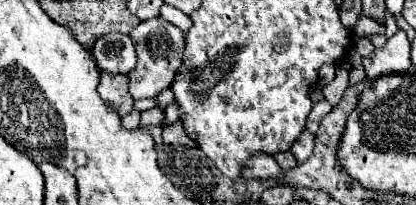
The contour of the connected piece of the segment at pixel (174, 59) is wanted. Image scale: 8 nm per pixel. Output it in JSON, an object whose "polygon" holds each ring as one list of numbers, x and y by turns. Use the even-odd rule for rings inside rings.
{"polygon":[[156,17,156,19,146,19,138,27,134,27,130,37,138,53,138,63,128,73,130,95,132,99,152,99,162,89,170,87,172,75,176,73,176,67,180,67,180,55,184,53,184,33,166,19]]}

